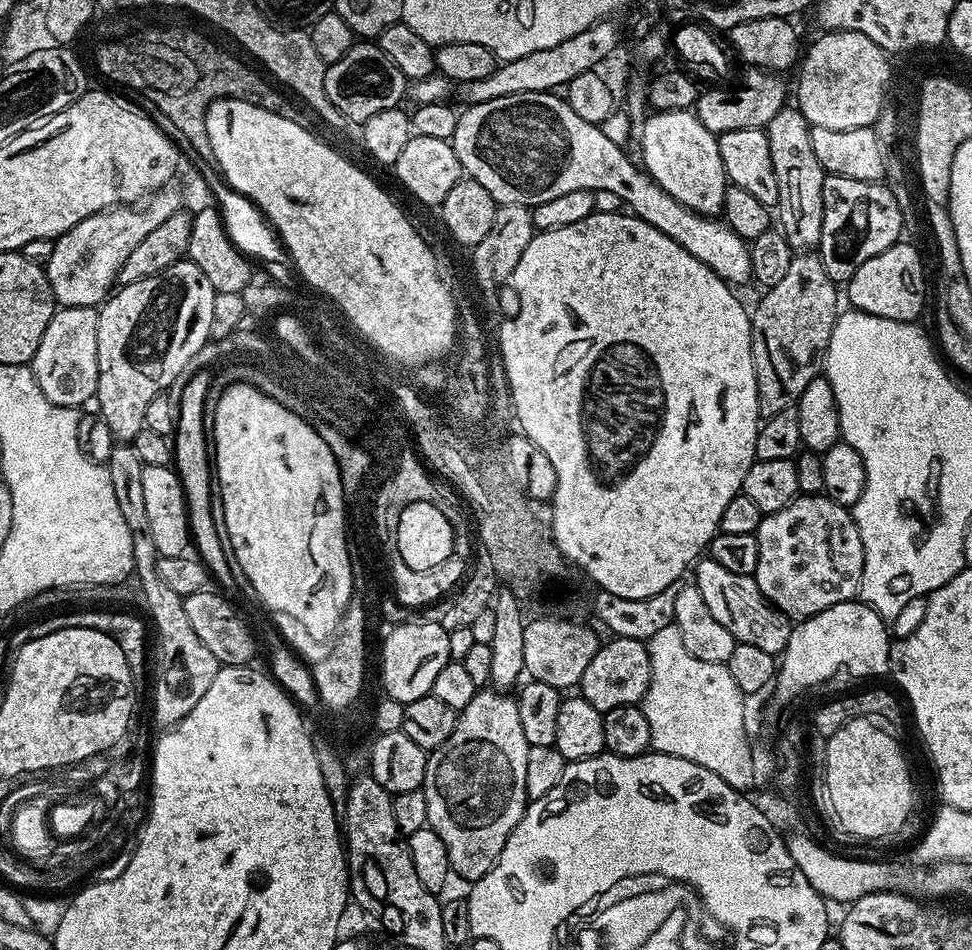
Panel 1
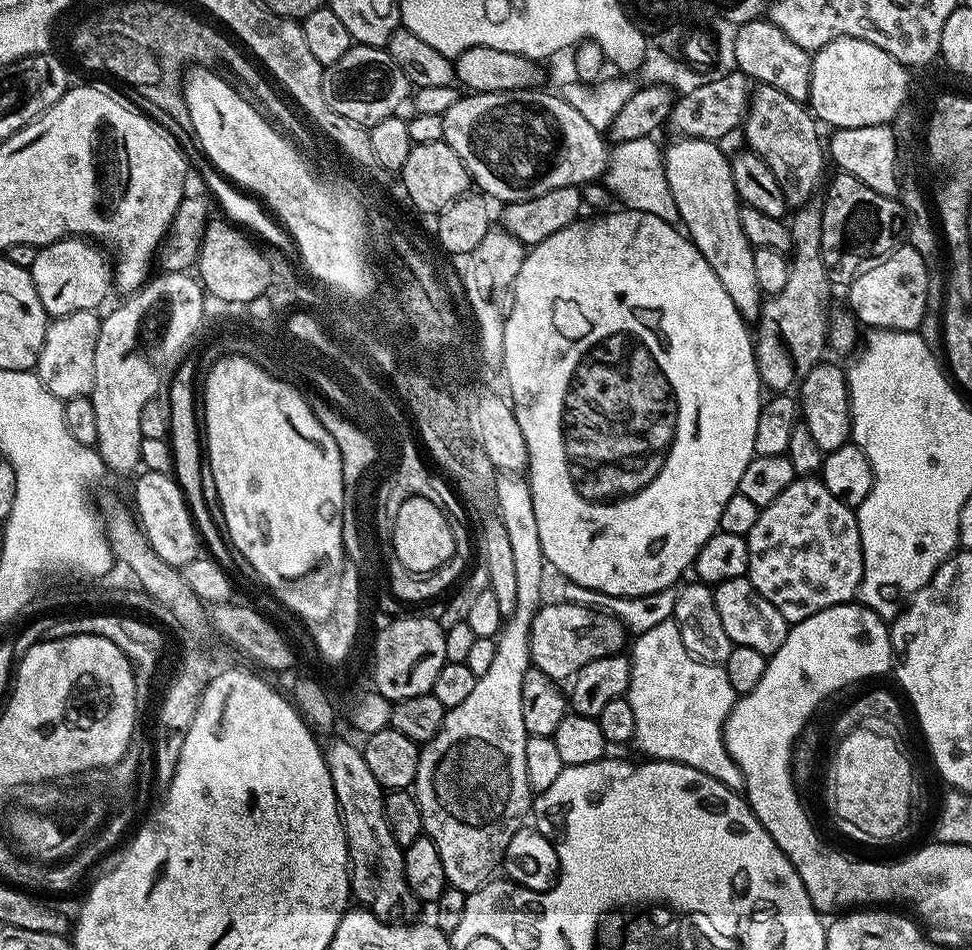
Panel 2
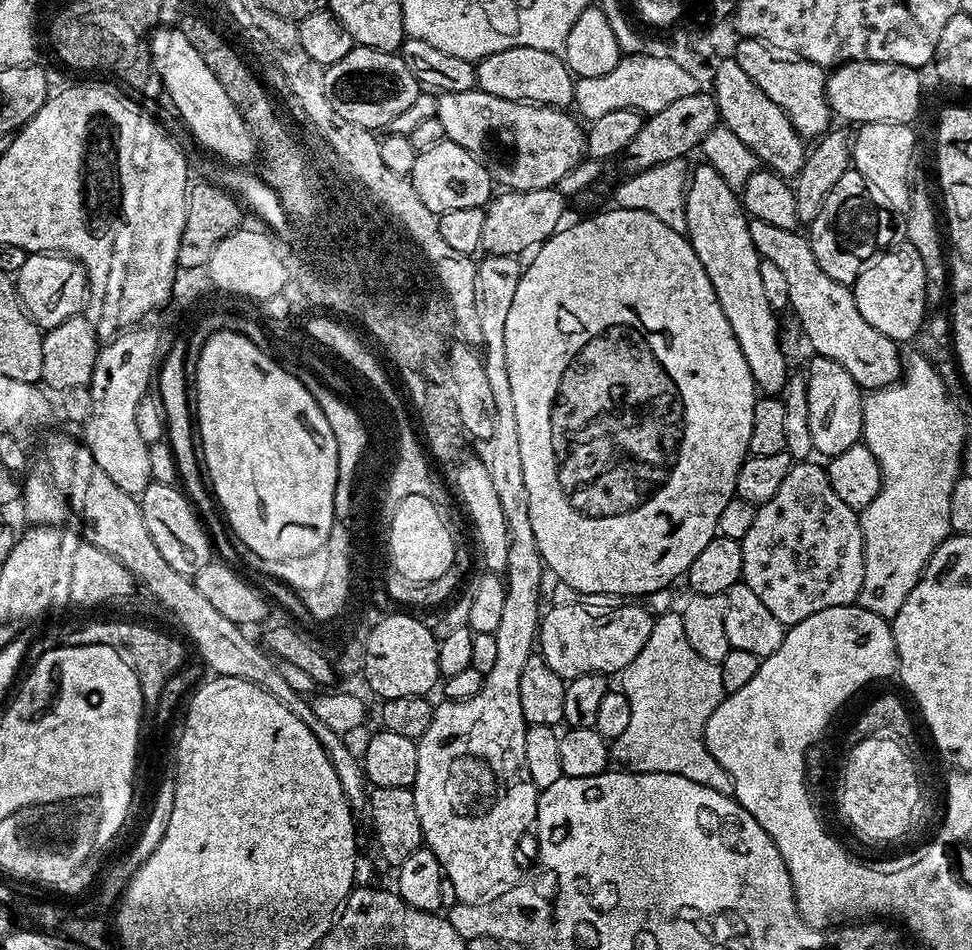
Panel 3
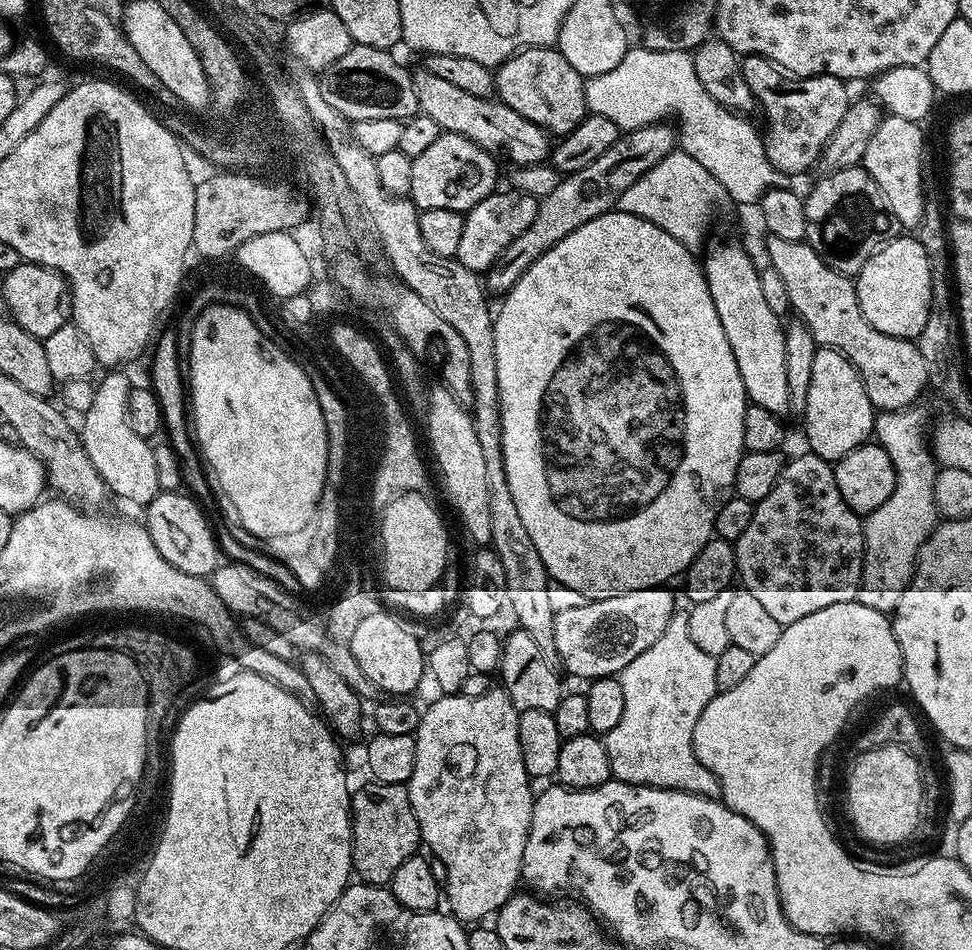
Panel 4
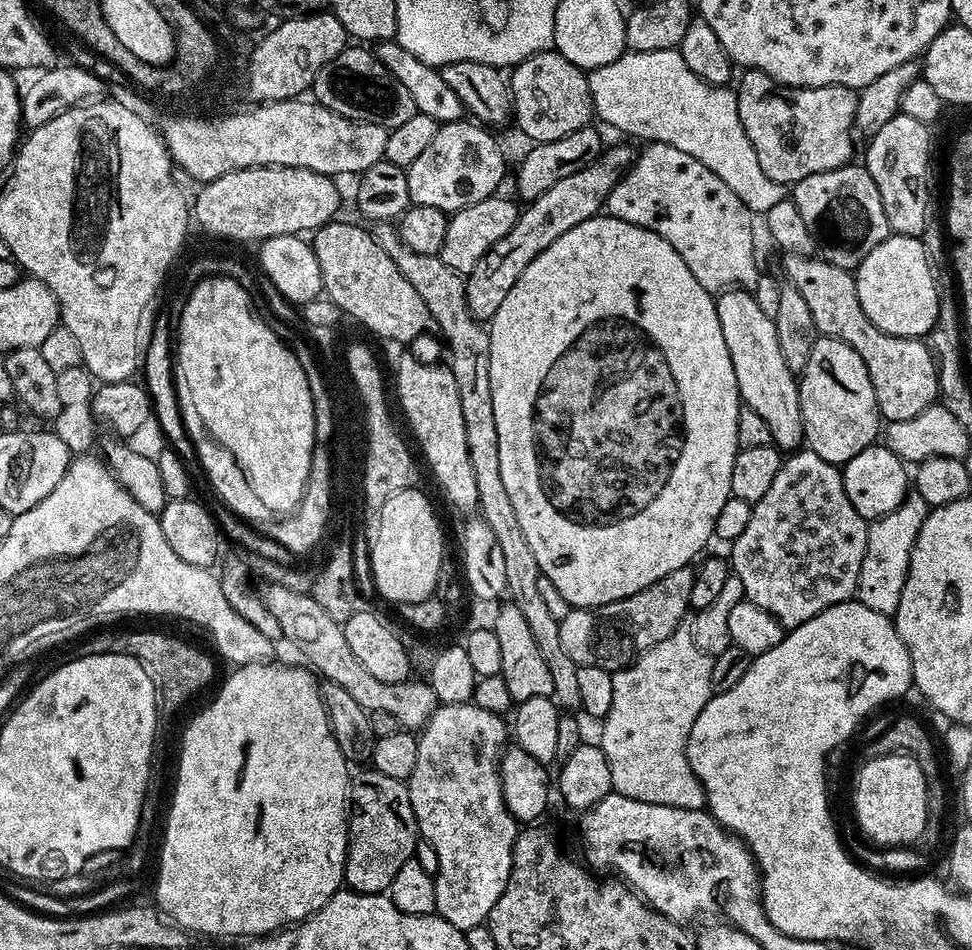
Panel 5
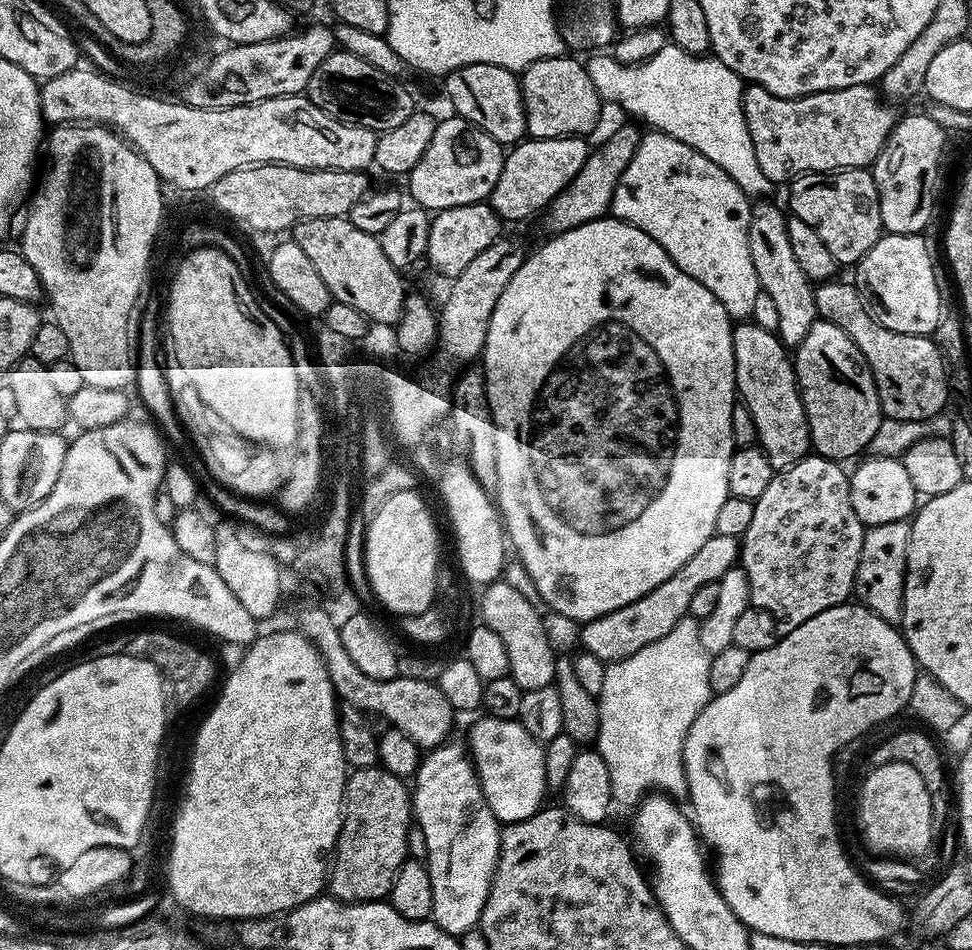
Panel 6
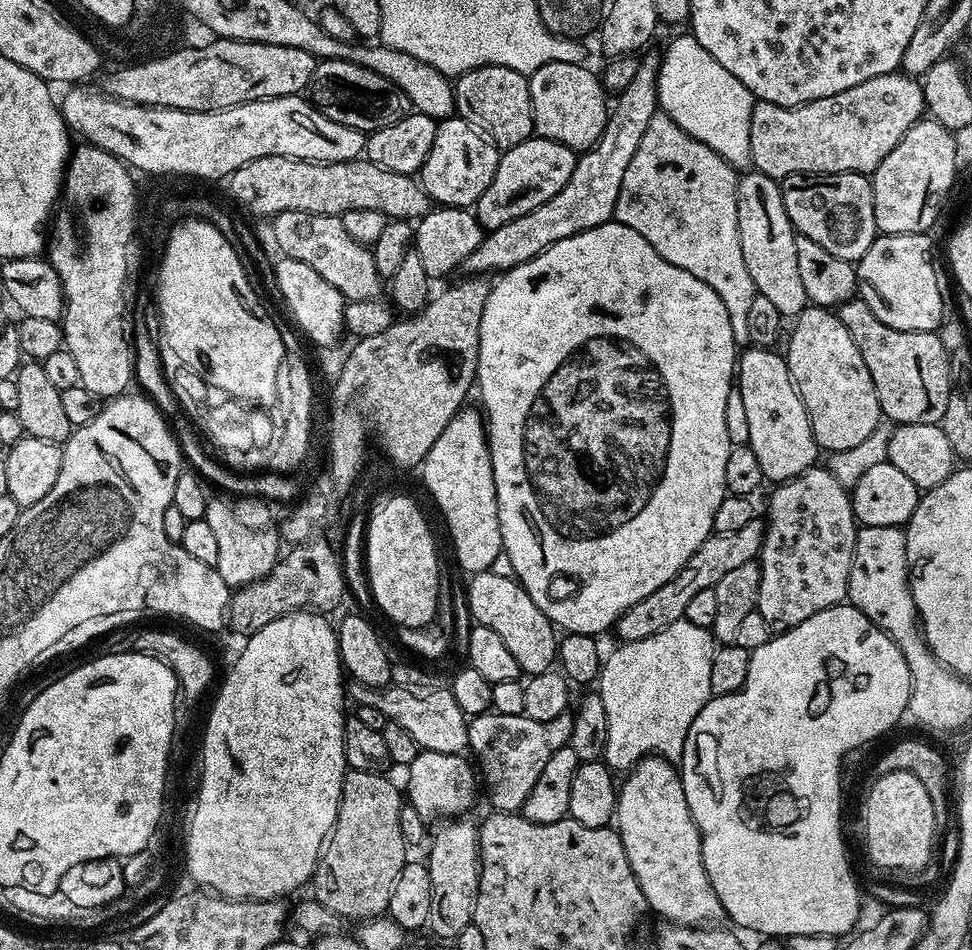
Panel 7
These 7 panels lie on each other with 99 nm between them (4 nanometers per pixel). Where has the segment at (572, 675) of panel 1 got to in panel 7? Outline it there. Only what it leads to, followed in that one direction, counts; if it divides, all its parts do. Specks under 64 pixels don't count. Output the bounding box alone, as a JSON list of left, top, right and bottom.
[614,518,765,642]

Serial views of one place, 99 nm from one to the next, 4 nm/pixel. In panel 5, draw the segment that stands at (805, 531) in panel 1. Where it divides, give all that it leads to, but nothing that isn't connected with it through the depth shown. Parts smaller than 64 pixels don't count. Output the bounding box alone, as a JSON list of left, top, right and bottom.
[730,450,869,630]

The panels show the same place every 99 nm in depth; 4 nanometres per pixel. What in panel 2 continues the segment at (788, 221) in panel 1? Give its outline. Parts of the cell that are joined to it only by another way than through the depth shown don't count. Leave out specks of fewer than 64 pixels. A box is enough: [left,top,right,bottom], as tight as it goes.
[742,83,826,209]

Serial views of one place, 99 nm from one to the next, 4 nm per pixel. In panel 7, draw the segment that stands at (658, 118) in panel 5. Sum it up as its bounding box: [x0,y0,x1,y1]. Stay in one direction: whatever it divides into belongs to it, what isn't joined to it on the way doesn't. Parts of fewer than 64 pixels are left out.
[657,34,754,170]

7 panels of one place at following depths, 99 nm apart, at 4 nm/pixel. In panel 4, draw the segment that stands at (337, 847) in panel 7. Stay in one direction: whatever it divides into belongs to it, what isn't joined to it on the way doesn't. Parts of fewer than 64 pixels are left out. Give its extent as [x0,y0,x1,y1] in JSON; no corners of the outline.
[350,783,422,885]

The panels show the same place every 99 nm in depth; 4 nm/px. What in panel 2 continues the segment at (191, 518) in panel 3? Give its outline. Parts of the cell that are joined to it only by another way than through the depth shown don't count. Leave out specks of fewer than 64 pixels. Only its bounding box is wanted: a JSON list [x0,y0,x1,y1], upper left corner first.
[132,471,202,570]

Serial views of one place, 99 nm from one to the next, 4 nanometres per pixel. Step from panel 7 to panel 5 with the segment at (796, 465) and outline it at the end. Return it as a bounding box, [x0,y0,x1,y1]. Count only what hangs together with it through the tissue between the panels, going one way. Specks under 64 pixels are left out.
[715,288,804,449]

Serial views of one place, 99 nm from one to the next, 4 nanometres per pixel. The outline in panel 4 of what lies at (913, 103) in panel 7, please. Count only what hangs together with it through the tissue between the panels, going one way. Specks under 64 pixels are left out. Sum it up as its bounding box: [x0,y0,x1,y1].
[740,56,850,174]

